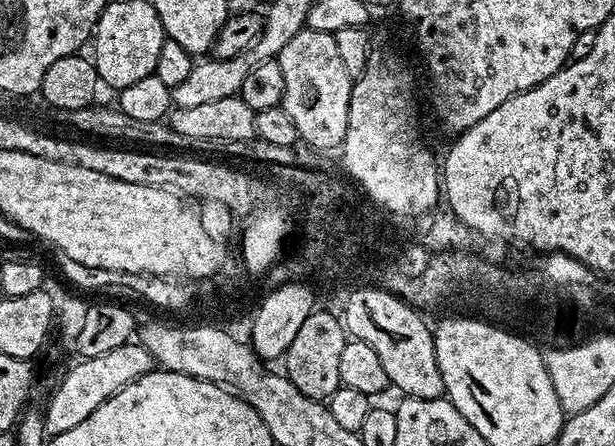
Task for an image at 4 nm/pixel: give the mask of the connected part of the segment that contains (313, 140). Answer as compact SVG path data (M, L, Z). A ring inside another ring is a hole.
M305 27L303 32L294 34L294 38L290 38L286 46L282 46L278 59L282 66L282 78L286 81L282 107L286 110L286 114L290 114L290 122L294 122L300 140L317 150L339 149L348 133L348 115L354 82L350 74L346 74L346 66L338 54L335 35Z

